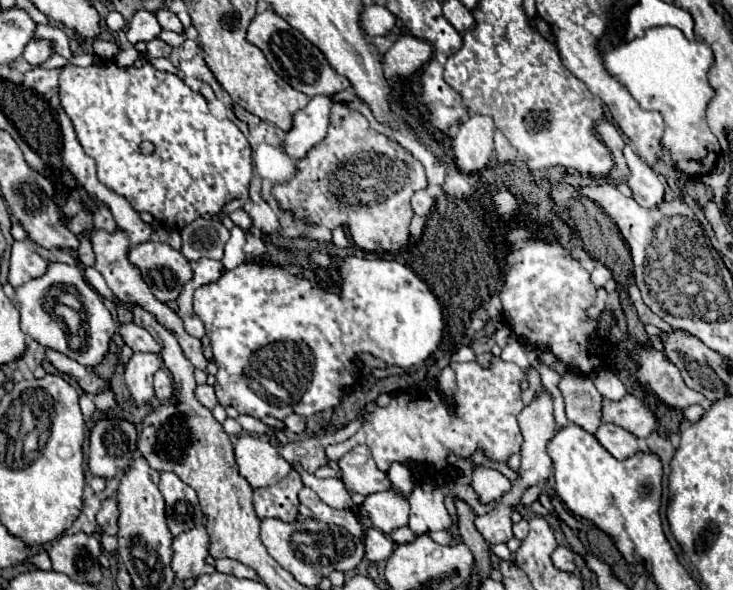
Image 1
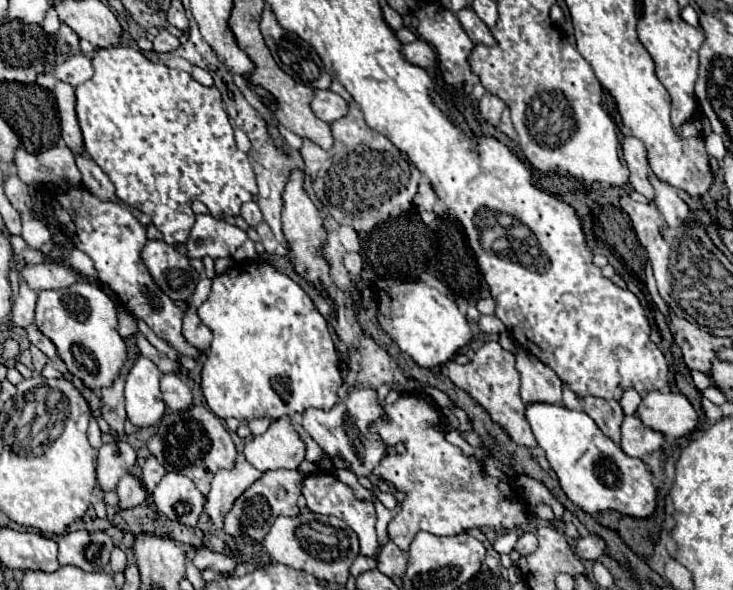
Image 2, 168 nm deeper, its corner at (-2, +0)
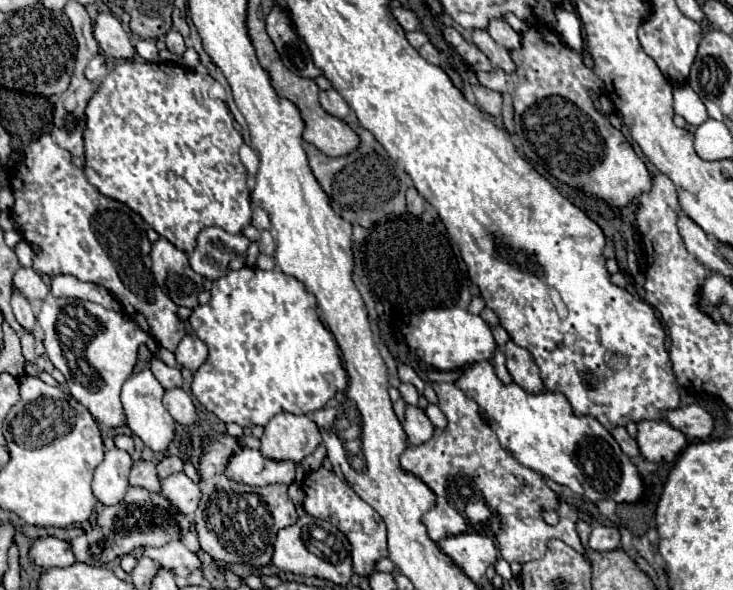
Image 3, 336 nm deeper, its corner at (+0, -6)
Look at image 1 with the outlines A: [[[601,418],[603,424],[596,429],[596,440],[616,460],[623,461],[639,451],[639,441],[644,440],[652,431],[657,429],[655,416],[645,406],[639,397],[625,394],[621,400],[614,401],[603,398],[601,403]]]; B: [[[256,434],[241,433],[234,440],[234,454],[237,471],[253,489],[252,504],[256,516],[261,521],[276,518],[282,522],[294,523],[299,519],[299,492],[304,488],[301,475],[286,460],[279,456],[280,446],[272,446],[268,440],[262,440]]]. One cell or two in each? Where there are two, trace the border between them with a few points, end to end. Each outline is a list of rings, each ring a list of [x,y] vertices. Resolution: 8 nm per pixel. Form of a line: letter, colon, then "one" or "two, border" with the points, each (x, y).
A: two, border (603, 423), (614, 423), (640, 439)
B: two, border (294, 468), (275, 483), (253, 489)

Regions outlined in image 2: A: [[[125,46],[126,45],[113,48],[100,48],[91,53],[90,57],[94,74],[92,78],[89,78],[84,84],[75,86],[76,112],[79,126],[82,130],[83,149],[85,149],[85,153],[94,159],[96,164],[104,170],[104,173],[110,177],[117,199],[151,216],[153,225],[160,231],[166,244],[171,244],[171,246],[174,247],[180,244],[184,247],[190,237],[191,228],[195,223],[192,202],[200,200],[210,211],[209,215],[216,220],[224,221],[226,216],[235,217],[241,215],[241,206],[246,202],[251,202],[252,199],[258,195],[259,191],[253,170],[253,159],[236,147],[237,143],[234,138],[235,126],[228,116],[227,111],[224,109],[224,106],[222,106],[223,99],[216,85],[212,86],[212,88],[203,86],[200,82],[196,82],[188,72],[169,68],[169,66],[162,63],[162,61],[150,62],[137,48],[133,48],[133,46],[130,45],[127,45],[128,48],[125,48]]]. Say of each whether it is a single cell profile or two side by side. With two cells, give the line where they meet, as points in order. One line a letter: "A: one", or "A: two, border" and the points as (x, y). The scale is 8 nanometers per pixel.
A: one

